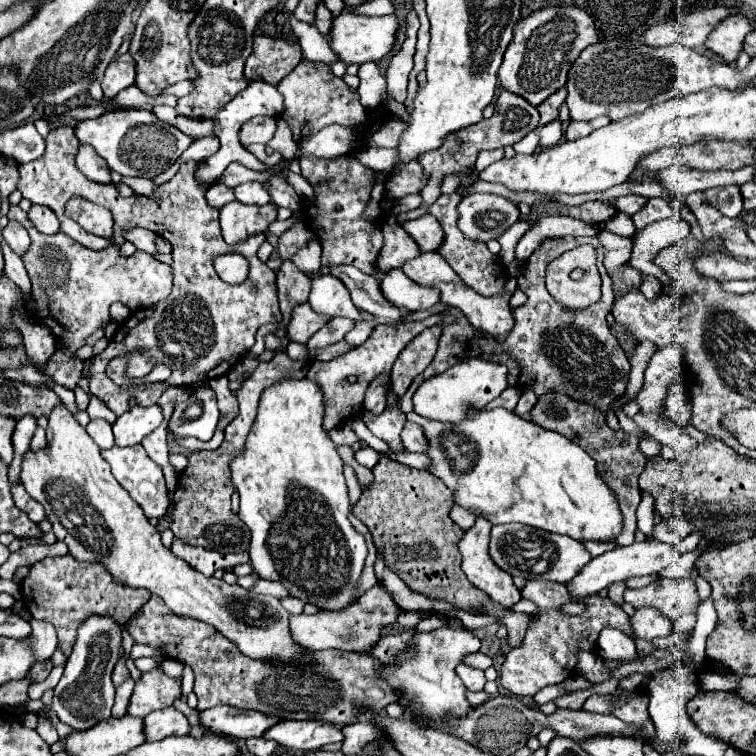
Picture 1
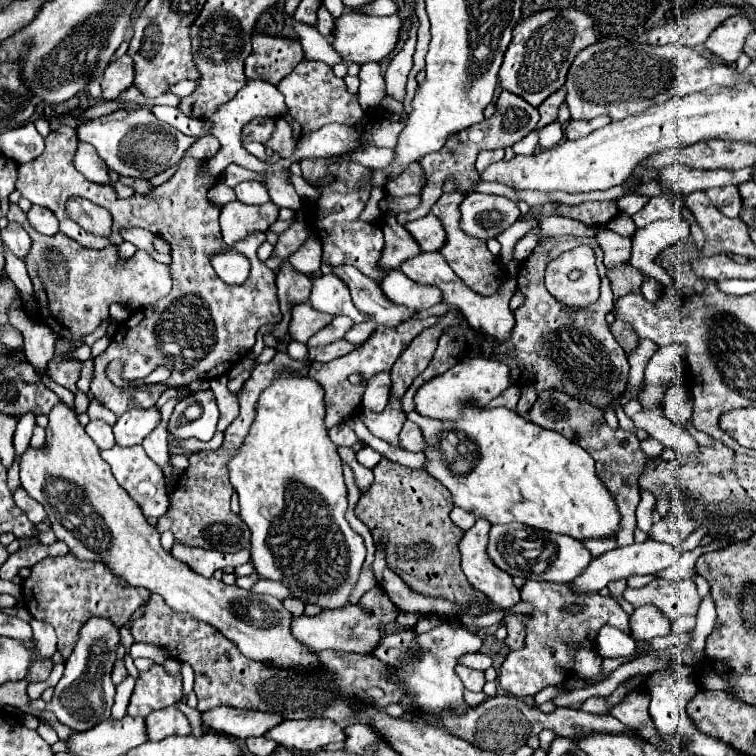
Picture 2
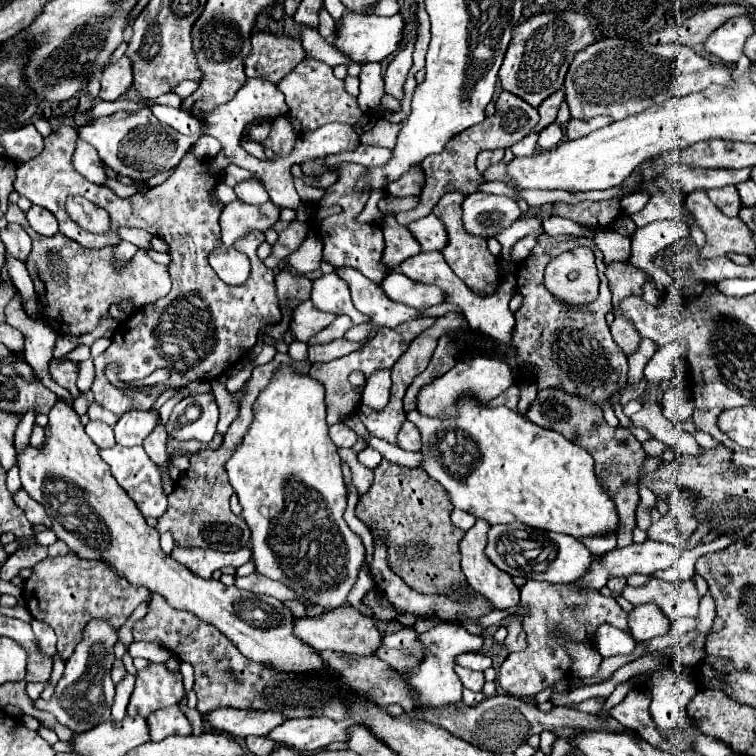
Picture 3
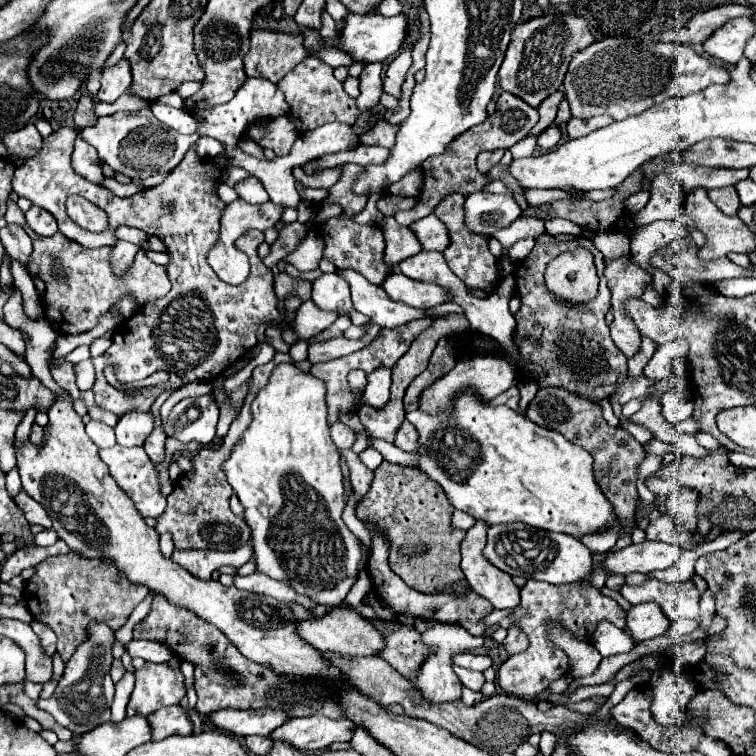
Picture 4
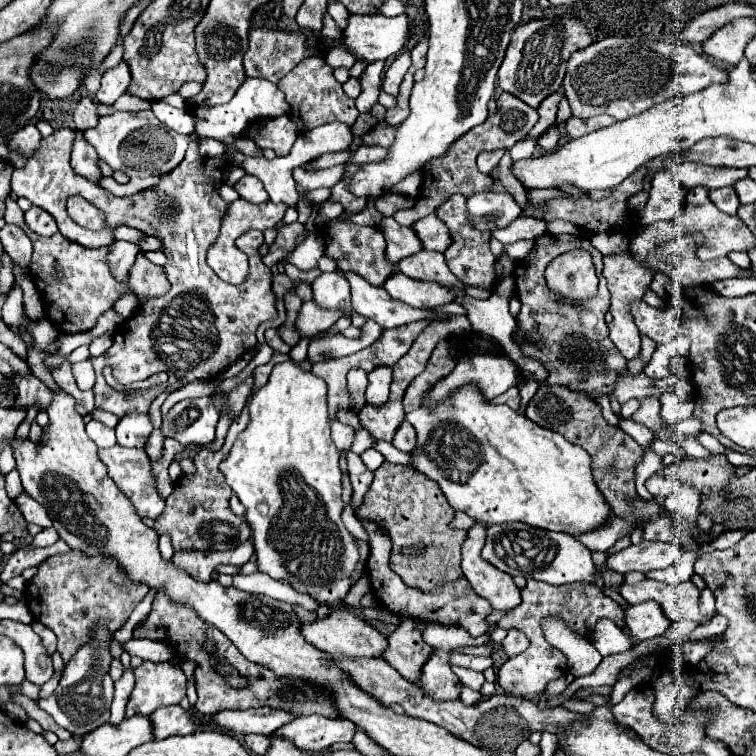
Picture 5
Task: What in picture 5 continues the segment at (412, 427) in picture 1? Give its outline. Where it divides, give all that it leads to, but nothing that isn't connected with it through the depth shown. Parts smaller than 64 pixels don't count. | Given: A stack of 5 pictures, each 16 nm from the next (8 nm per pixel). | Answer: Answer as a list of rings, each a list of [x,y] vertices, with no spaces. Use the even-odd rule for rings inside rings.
[[[406,420],[398,426],[396,434],[394,434],[394,440],[392,440],[392,446],[396,446],[398,450],[402,452],[410,452],[412,450],[412,444],[416,444],[416,432],[412,428],[412,424],[408,424]]]

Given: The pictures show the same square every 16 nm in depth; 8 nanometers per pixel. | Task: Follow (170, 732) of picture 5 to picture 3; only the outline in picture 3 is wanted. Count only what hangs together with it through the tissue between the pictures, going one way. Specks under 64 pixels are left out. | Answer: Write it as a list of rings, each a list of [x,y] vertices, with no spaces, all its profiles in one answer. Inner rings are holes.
[[[168,706],[152,712],[148,718],[150,724],[150,738],[152,740],[164,740],[172,734],[188,736],[192,734],[192,724],[188,722],[186,714],[180,710],[180,706]]]

